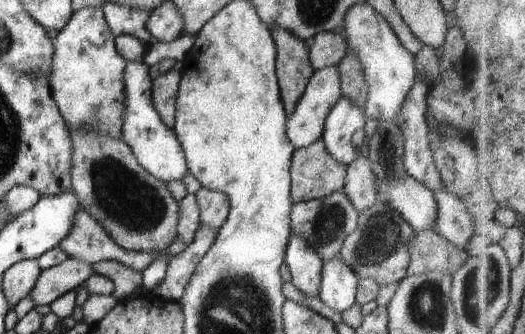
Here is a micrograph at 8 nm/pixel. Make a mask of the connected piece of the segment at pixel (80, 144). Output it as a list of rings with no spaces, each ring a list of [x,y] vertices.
[[[74,128],[69,130],[69,137],[72,144],[71,189],[75,191],[80,208],[97,220],[102,230],[124,250],[137,253],[166,250],[176,238],[178,228],[178,201],[170,194],[167,183],[146,172],[121,138]]]

